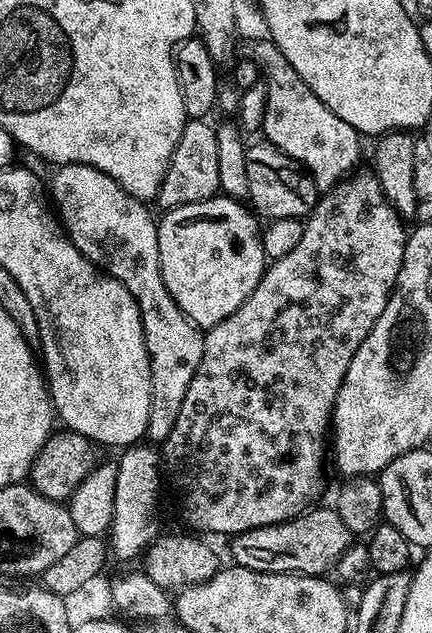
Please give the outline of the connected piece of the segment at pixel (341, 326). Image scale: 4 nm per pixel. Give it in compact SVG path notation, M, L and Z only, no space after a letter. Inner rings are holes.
M343 194L321 195L316 201L316 207L307 217L302 242L298 242L298 246L294 246L294 250L290 250L286 258L278 258L265 267L264 277L241 308L203 333L202 362L190 382L190 390L186 390L186 398L182 398L182 410L178 410L178 418L163 441L164 448L162 447L162 464L166 469L167 479L169 476L173 486L180 491L184 512L194 527L201 528L204 532L235 534L267 524L281 524L283 520L291 520L297 515L305 507L303 504L307 502L308 495L319 486L320 459L324 456L324 431L329 431L332 407L338 400L338 390L352 361L348 356L348 296L356 296L356 290L352 282L348 282L348 210L358 210L364 204L386 206L389 203L387 200L368 200L368 196L364 196L364 200L347 200Z

